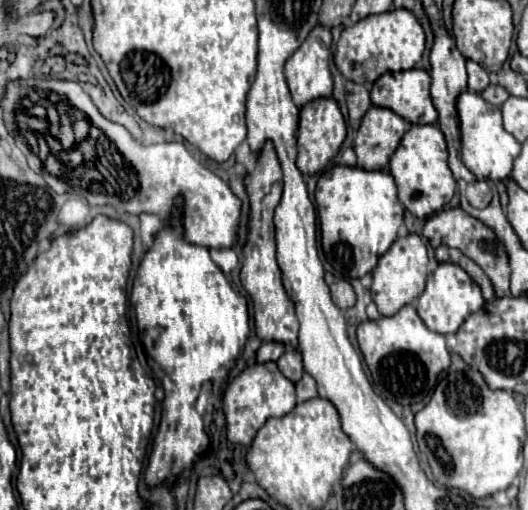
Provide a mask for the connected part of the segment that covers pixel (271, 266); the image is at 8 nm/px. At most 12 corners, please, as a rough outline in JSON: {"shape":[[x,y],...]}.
{"shape":[[268,140],[246,174],[240,282],[260,340],[296,342],[294,302],[276,262],[282,170]]}

